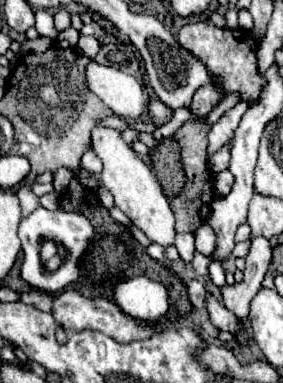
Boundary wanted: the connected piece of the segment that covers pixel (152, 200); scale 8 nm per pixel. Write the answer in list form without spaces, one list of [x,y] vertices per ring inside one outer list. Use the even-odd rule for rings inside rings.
[[[96,126],[92,130],[92,150],[102,160],[102,172],[100,182],[102,186],[112,192],[116,206],[156,244],[168,246],[174,244],[174,214],[170,210],[170,204],[166,196],[162,194],[162,188],[150,170],[150,166],[132,150],[130,144],[122,140],[122,134],[114,128]]]

